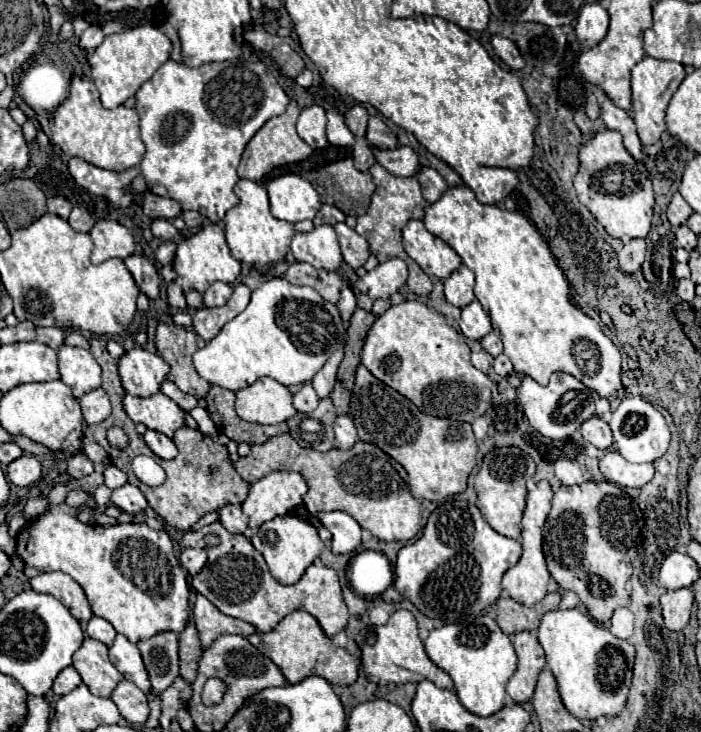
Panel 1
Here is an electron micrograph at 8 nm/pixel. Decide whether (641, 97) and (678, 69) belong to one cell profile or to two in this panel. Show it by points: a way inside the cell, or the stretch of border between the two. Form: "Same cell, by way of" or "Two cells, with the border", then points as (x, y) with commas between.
Same cell, by way of (666, 79)

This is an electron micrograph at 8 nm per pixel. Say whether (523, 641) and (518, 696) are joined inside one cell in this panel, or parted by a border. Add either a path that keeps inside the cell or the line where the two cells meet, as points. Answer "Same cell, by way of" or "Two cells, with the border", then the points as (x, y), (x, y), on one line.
Same cell, by way of (530, 646)

